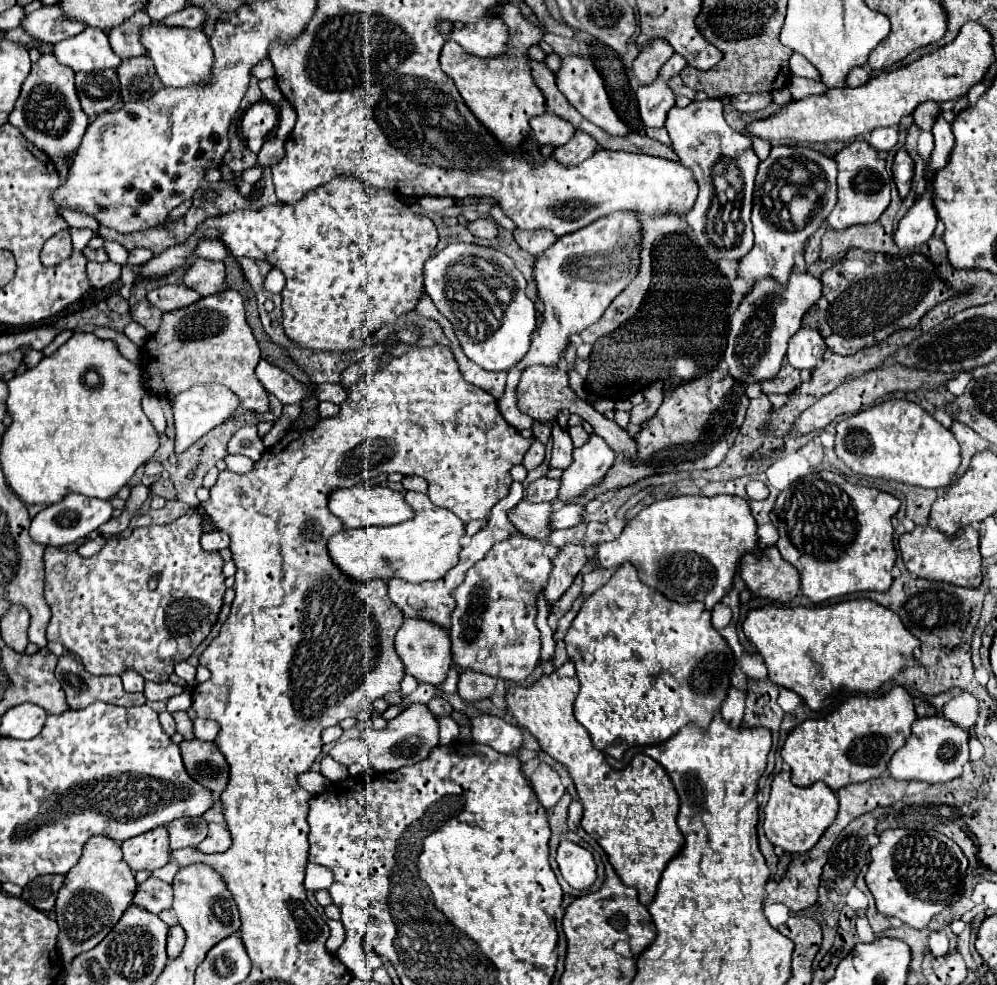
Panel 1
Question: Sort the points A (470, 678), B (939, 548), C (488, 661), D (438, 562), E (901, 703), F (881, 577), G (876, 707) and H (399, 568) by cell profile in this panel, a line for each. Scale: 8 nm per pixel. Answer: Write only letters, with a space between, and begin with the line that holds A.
A
B
C
D H
E G
F

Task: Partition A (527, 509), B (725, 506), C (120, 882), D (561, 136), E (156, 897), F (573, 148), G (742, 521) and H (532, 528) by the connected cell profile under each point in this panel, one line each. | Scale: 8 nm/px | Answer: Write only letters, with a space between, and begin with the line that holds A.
A H
B G
C
D
E
F

